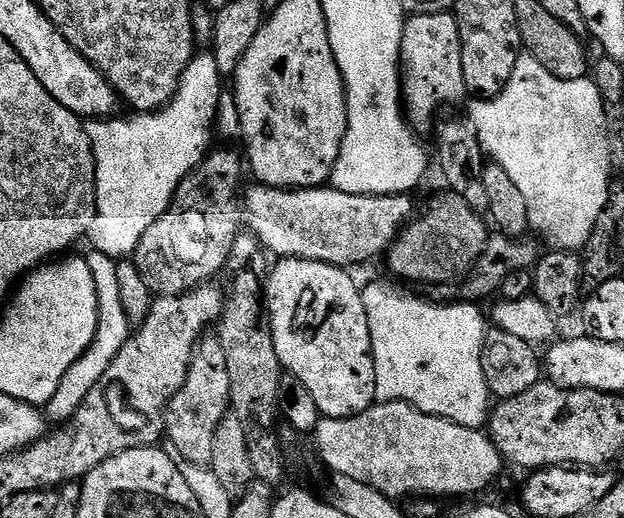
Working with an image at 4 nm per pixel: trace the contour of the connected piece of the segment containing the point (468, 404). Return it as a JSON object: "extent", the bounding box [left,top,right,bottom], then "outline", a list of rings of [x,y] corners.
{"extent":[362,281,492,429],"outline":[[[374,281],[370,286],[362,289],[362,302],[364,311],[368,315],[368,331],[370,332],[370,353],[374,357],[374,370],[376,371],[376,387],[374,395],[378,401],[406,401],[414,409],[424,411],[428,415],[436,415],[440,419],[448,419],[452,423],[460,423],[460,427],[469,429],[482,429],[488,421],[488,410],[492,405],[492,394],[488,383],[482,380],[482,342],[484,328],[482,329],[482,313],[479,306],[474,303],[435,303],[433,300],[421,301],[418,297],[409,297],[401,293],[394,285],[386,281]]]}

